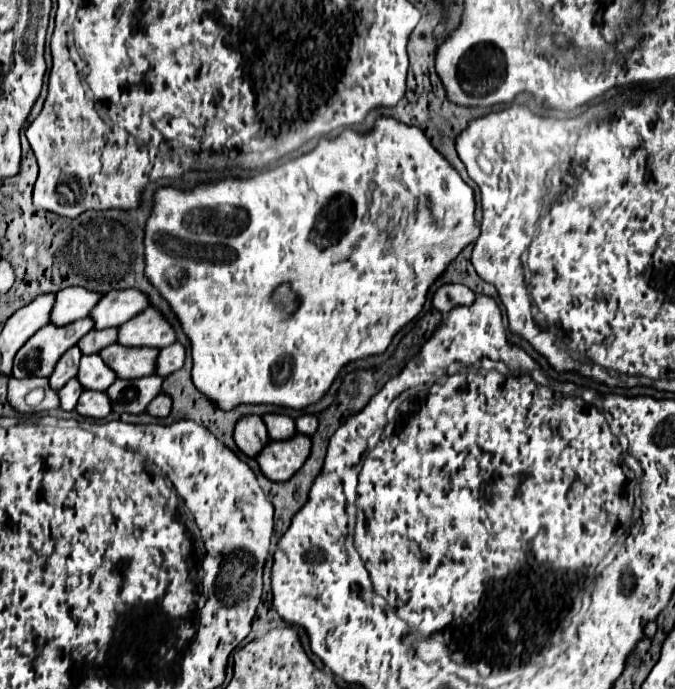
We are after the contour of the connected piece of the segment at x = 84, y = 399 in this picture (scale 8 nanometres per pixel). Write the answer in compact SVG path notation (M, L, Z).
M85 390L77 402L75 408L79 414L83 416L91 416L91 418L105 418L111 414L113 406L111 406L111 398L105 392L99 390Z

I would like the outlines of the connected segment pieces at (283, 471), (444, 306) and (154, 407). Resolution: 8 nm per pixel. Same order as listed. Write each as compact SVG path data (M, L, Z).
M295 434L287 440L269 440L257 454L261 472L273 482L283 482L303 466L311 450L311 438L305 434Z
M443 284L433 294L433 306L437 310L441 310L443 314L447 314L451 310L451 306L471 304L473 300L475 300L475 294L465 284Z
M161 392L161 394L157 394L157 398L153 398L153 402L147 406L147 412L151 414L151 416L167 416L169 412L171 412L171 404L173 404L173 400L171 400L171 396L169 394L165 394L165 392Z

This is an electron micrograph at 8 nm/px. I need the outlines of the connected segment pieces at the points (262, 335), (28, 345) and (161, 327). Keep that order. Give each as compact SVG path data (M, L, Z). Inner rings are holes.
M381 118L375 124L375 130L369 136L359 136L353 130L343 130L333 140L321 140L311 152L277 164L257 176L251 178L227 178L209 184L201 184L189 192L181 192L175 188L161 188L155 194L155 208L145 228L145 276L153 282L153 286L161 292L161 296L171 304L175 316L179 318L185 334L191 338L191 354L193 354L193 384L197 390L213 402L217 402L223 410L231 410L237 404L277 404L301 410L313 402L317 402L339 370L351 362L365 358L369 354L381 354L389 346L391 338L409 324L423 308L425 294L433 280L447 268L447 264L471 242L479 236L479 226L473 218L475 200L473 190L461 180L461 176L447 164L447 160L433 150L429 140L415 126L405 126L393 118ZM406 204L414 204L408 215L407 224L401 226L400 214ZM389 208L394 208L395 215L389 216ZM393 223L396 236L387 238L387 230ZM281 282L291 282L299 294L299 306L291 314L283 314L275 310L271 302L271 290Z
M89 316L67 326L55 324L43 326L43 330L33 334L33 338L29 338L29 342L25 342L25 346L17 352L13 376L15 378L51 376L59 358L93 328L95 322Z
M149 306L123 326L119 326L119 344L123 346L151 346L165 348L177 340L175 328L161 314L159 308Z

